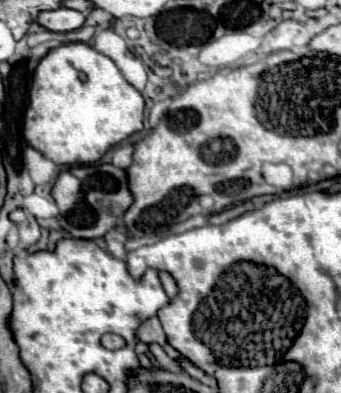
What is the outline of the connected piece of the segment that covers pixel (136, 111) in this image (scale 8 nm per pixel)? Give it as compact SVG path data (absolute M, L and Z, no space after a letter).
M67 43L51 49L35 69L29 91L29 107L25 111L23 137L33 149L57 165L95 163L107 153L107 149L143 129L143 109L145 103L141 93L127 83L109 57L87 43Z

